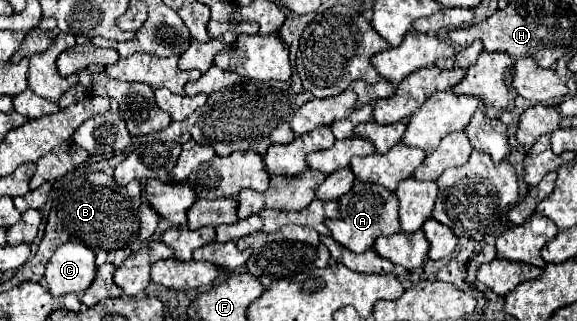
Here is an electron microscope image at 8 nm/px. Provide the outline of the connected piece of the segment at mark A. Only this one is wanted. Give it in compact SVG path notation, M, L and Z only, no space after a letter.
M355 183L349 193L337 199L341 219L329 219L327 227L331 231L331 237L347 247L353 253L363 253L367 251L373 241L381 235L393 235L399 231L399 201L397 195L387 191L381 185L371 185L371 183Z

